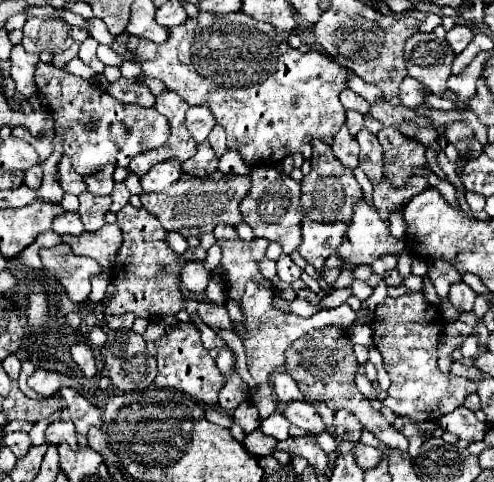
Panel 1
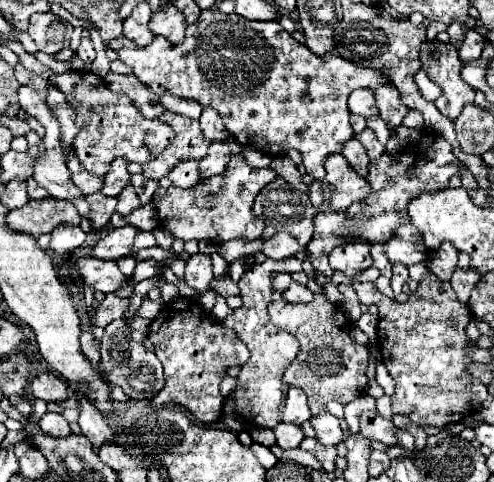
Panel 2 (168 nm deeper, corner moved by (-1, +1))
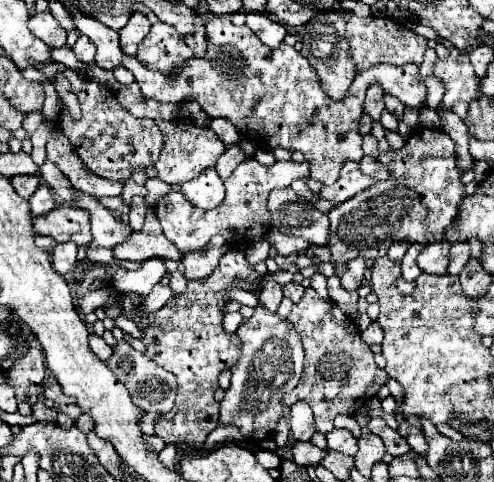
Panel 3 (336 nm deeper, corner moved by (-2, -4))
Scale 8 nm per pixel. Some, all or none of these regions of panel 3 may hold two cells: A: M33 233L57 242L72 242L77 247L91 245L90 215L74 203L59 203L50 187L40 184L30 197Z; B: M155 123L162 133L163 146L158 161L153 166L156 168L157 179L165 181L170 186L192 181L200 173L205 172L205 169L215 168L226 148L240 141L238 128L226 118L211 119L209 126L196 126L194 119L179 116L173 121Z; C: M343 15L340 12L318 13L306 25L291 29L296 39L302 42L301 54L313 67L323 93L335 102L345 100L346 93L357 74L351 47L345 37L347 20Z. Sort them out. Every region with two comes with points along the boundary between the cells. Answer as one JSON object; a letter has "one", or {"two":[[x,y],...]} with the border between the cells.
{"A":{"two":[[60,204],[47,213],[33,216]]},"B":{"two":[[208,126],[218,135],[219,140],[226,147]]},"C":"one"}

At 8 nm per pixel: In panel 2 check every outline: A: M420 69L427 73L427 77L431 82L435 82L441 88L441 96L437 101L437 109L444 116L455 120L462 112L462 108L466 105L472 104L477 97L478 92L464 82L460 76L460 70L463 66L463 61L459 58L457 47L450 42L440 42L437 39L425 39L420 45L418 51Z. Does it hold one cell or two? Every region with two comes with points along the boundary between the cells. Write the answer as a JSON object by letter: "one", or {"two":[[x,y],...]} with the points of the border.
{"A":"one"}

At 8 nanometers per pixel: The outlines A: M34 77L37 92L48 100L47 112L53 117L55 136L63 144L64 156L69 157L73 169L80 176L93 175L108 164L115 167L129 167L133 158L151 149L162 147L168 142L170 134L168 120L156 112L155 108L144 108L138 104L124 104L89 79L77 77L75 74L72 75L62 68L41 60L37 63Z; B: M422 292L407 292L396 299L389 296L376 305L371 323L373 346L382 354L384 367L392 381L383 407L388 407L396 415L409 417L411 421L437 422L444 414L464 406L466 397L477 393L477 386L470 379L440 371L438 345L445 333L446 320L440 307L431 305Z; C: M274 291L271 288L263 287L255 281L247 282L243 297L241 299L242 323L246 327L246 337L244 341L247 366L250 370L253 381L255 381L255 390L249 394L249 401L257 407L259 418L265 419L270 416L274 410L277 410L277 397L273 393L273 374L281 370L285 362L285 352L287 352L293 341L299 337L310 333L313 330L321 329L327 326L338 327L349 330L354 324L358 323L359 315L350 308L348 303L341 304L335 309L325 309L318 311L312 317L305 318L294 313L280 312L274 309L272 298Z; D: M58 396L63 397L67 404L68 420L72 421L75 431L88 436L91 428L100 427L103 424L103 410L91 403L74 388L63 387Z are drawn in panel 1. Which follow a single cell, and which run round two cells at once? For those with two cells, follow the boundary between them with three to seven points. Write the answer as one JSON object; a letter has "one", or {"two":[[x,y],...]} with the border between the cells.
{"A":"one","B":"one","C":"one","D":"one"}

